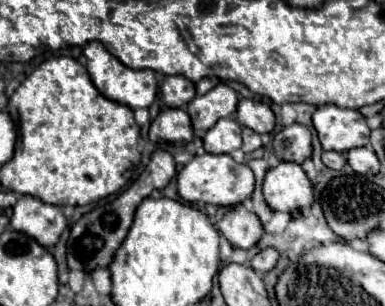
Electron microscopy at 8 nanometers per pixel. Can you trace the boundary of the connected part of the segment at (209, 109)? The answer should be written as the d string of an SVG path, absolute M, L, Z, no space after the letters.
M219 83L209 93L201 95L201 97L195 97L187 105L187 113L189 113L195 129L207 131L219 119L233 117L235 111L237 111L237 103L239 103L237 93L229 85Z

